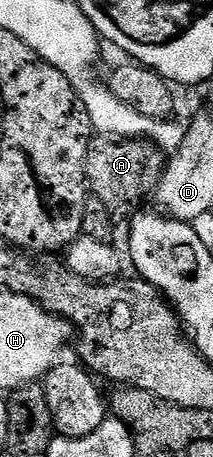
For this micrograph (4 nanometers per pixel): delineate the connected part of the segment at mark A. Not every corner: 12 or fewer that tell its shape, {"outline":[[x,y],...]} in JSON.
{"outline":[[94,136],[90,194],[128,222],[161,184],[166,154],[152,140]]}

